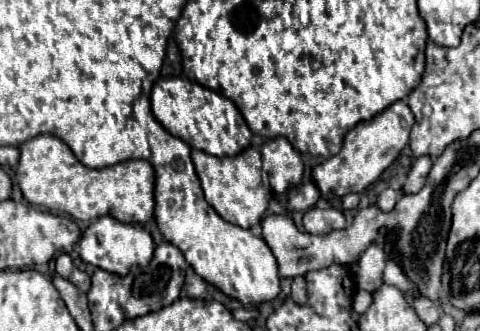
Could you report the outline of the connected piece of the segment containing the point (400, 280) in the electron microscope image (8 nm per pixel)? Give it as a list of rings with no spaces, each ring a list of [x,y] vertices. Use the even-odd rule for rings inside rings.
[[[393,255],[387,261],[385,273],[383,273],[383,283],[395,285],[395,287],[399,287],[405,293],[411,293],[413,291],[413,285],[409,285],[409,281],[405,281],[405,275],[401,273],[401,267],[397,265],[397,259],[393,259]]]

